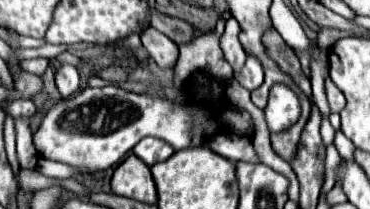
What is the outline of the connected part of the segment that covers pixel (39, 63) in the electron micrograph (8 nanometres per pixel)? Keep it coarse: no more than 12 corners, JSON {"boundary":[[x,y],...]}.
{"boundary":[[47,58],[23,60],[27,72],[43,74],[49,66]]}

